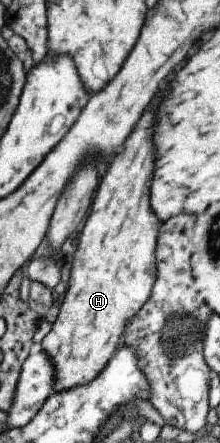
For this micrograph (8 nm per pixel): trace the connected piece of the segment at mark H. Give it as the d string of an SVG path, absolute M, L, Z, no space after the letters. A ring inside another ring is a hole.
M154 98L148 106L148 112L137 120L128 138L121 148L113 154L102 168L96 193L90 201L90 212L78 244L73 253L68 284L64 297L58 307L56 319L50 331L41 339L40 348L51 359L54 367L55 384L51 394L61 393L71 388L89 383L106 366L113 352L121 345L120 340L125 325L133 314L146 302L155 279L156 235L160 220L151 210L148 200L150 181L155 163L155 147L151 143L150 124L152 110L158 98Z

